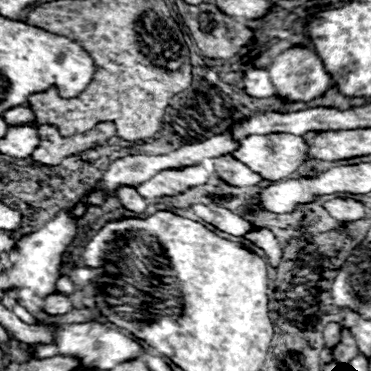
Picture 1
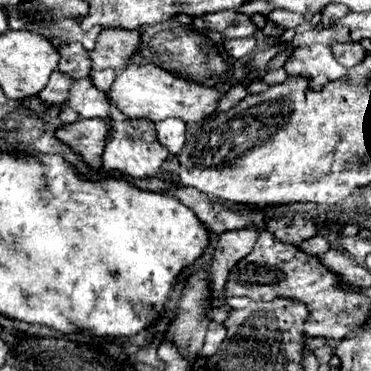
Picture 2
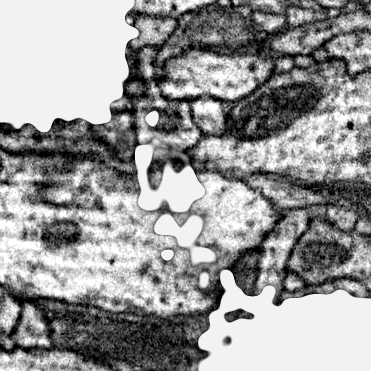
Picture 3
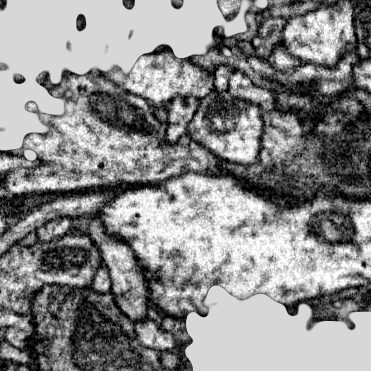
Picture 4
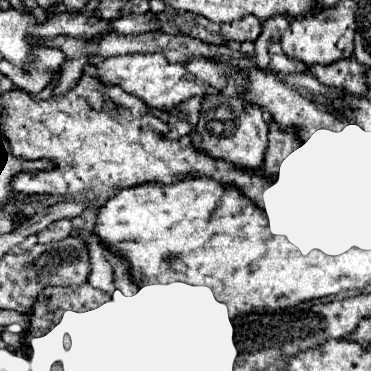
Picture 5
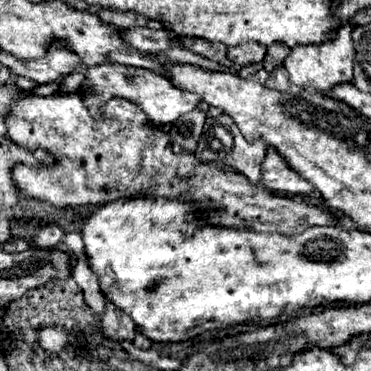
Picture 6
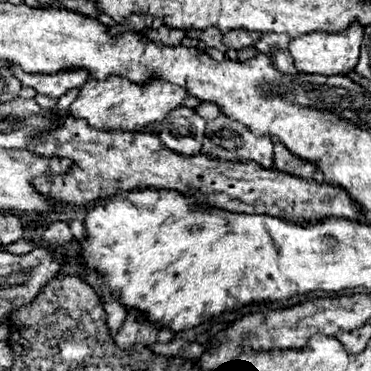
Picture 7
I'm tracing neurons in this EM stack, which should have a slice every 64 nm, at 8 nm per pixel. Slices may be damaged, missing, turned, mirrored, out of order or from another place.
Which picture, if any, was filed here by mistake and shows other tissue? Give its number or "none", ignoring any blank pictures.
1

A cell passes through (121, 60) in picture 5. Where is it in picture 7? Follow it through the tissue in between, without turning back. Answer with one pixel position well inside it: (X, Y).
(113, 105)

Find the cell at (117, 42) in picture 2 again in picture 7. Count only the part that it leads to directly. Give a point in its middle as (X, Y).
(234, 39)

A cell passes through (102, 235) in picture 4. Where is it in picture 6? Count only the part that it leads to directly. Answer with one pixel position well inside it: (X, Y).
(116, 326)

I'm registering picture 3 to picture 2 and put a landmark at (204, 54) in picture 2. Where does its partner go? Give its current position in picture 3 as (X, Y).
(241, 29)

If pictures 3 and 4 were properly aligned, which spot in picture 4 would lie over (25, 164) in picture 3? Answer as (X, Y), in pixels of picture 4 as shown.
(363, 151)

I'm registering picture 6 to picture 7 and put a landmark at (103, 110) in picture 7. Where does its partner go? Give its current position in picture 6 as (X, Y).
(107, 107)

